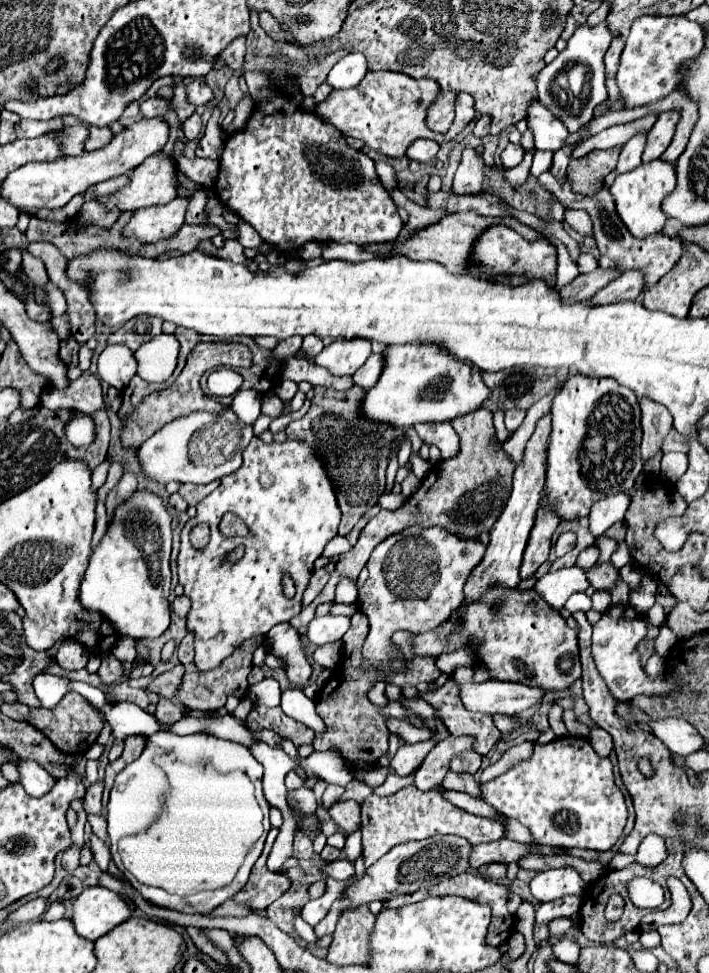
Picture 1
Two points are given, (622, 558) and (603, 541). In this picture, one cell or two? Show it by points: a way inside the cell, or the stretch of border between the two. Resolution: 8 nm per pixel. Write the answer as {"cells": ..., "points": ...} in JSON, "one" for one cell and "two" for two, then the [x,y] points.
{"cells":"two","points":[[610,561],[614,549],[617,549],[618,542]]}

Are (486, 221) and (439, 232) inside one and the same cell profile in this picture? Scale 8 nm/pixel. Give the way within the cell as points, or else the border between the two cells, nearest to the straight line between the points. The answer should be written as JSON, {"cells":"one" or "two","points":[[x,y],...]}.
{"cells":"one","points":[[478,230]]}

